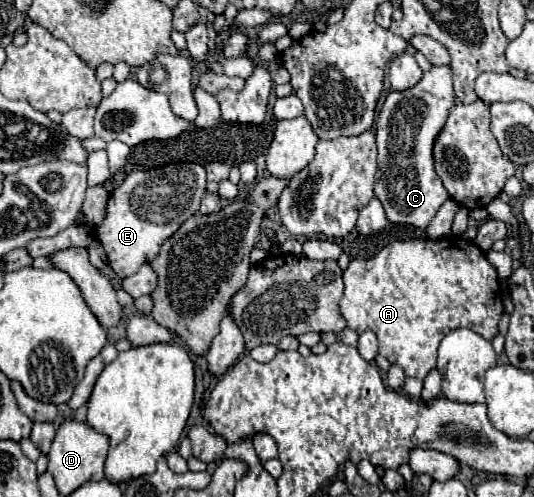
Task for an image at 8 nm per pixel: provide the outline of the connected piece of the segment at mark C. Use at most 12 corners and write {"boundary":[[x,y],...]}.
{"boundary":[[451,67],[391,91],[377,119],[375,197],[425,229],[449,199],[433,143]]}

